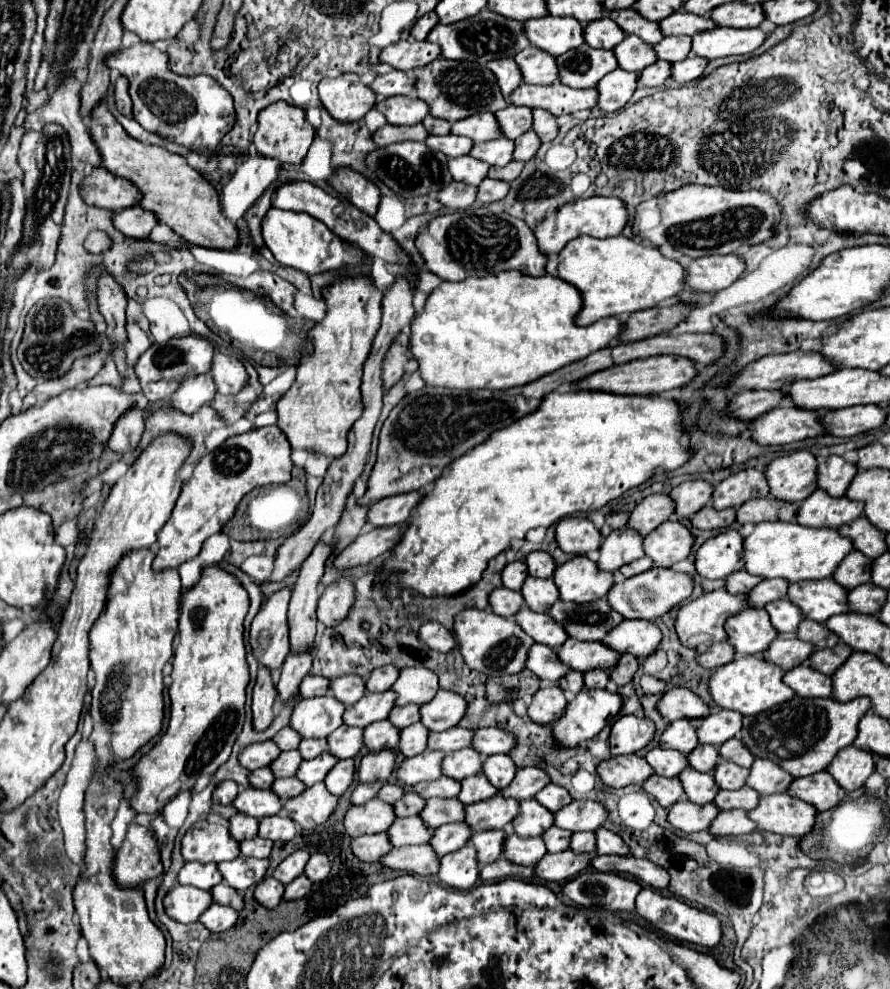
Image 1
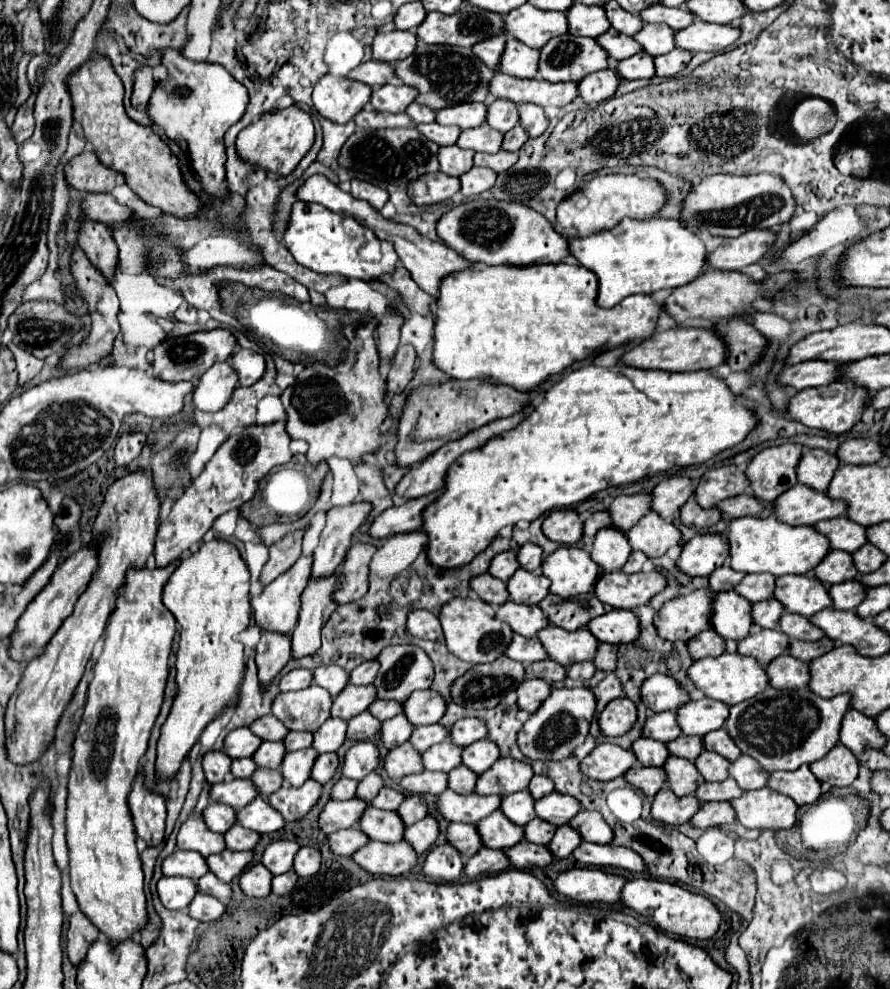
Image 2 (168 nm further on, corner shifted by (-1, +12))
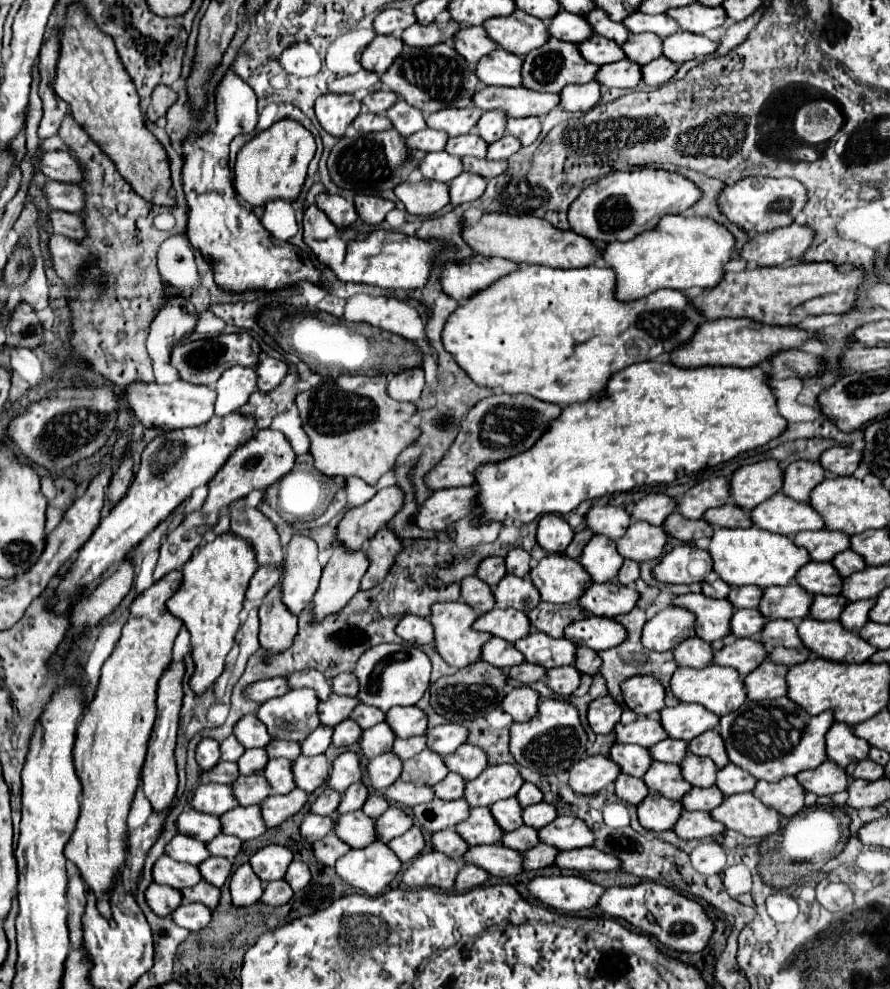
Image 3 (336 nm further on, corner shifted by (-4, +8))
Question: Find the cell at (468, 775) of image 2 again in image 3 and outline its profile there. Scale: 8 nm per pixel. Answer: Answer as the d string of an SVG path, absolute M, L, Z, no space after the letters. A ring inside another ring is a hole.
M448 774L444 780L440 780L434 786L434 796L440 800L458 800L462 796L462 786L464 786L464 780L460 776Z

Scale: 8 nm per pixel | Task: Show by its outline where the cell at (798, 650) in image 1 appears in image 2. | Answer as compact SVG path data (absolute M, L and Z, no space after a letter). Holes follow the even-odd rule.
M757 628L751 636L739 640L737 652L745 656L755 656L755 660L767 666L779 654L787 652L787 648L789 648L789 636L785 632Z

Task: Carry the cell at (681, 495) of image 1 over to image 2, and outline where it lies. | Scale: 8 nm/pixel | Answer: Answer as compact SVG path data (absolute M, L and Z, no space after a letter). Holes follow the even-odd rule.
M671 476L653 490L653 510L663 518L677 516L677 510L695 494L695 482L685 476Z

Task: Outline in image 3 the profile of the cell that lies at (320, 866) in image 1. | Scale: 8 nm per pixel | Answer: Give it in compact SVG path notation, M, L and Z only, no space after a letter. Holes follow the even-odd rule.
M294 860L294 862L288 866L284 880L290 884L290 888L292 888L294 892L300 892L300 890L310 882L310 870L308 870L308 866L306 866L304 862Z

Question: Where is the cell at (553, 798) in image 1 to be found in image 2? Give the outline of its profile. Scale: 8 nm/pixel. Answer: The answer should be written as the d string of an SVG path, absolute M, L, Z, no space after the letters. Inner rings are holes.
M533 776L531 784L529 784L529 790L531 790L533 798L539 800L539 798L551 794L551 792L555 790L555 784L553 784L553 780L547 778L547 776Z

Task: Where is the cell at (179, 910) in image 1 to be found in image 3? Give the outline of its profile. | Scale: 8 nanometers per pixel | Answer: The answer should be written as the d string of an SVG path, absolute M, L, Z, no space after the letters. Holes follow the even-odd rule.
M150 884L144 896L146 896L146 904L158 916L170 916L170 912L174 912L174 908L178 908L178 904L182 902L182 894L178 890L158 884Z

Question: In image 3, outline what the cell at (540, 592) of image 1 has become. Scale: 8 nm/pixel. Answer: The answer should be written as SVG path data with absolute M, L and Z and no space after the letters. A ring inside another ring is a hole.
M506 574L498 586L494 588L496 608L516 608L522 612L528 612L538 606L540 596L534 584L530 584L528 578L518 578Z

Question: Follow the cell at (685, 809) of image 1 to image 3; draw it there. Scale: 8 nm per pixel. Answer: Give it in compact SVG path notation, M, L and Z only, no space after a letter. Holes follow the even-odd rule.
M650 792L640 804L638 804L638 822L642 828L652 832L664 832L672 830L674 820L682 814L682 804L674 800L666 800L664 796L658 796L658 792Z

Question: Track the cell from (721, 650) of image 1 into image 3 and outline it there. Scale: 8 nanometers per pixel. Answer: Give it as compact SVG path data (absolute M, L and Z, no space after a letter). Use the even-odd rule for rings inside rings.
M698 636L688 638L674 648L674 660L678 666L704 668L712 662L712 656L714 656L712 646L704 640L698 640Z

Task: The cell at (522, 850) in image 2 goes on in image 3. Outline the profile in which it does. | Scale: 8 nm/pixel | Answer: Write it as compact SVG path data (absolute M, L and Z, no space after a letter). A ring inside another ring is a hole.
M480 844L470 846L466 854L462 856L464 864L476 864L482 870L486 870L492 876L506 878L516 876L522 872L520 866L520 852L514 852L512 848L506 848L502 844Z

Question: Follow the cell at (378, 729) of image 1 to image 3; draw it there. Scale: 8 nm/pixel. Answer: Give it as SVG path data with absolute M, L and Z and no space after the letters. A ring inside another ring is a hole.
M342 720L340 724L334 726L334 736L332 736L332 744L334 746L350 746L358 740L358 736L362 734L362 730L358 728L358 724L352 724L352 720Z

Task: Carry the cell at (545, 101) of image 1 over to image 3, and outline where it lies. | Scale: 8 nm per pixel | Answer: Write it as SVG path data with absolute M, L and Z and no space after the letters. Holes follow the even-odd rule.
M484 86L474 92L472 102L480 110L502 110L506 118L526 118L548 114L558 106L558 94L530 92L528 88L494 88Z

